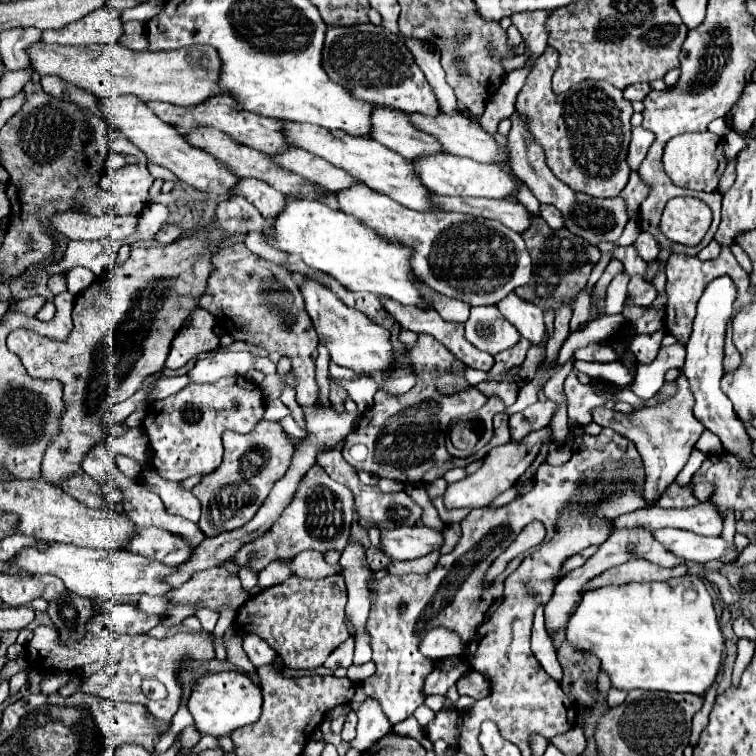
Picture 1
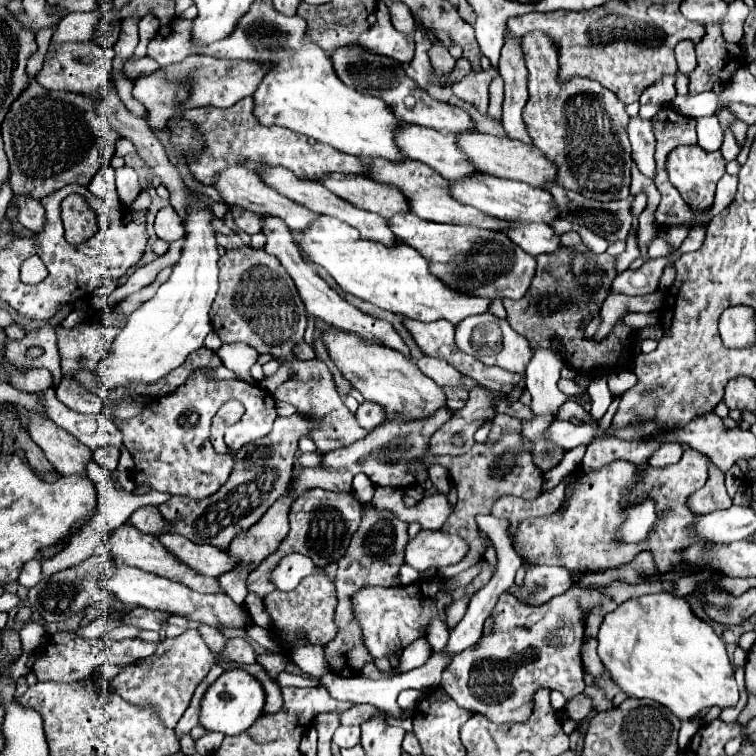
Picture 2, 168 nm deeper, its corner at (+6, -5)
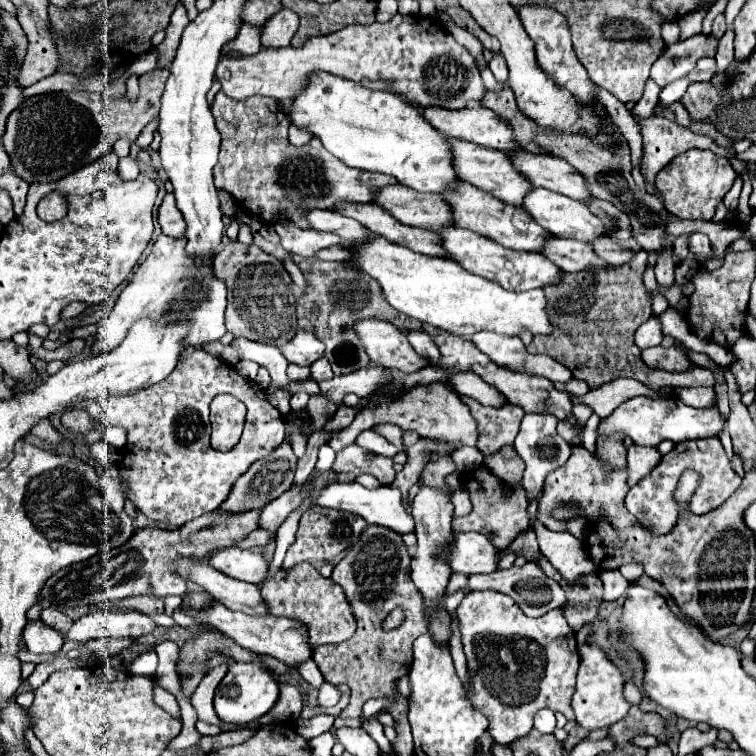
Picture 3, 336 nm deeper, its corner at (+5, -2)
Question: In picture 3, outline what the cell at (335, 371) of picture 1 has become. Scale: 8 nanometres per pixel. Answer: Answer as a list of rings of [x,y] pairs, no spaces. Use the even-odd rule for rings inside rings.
[[[341,406],[335,412],[333,418],[323,427],[325,431],[343,430],[347,428],[359,413],[357,408]]]

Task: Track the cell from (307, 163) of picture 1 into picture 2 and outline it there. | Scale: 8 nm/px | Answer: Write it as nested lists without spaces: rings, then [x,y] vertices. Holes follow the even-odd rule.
[[[328,173],[318,181],[326,189],[330,189],[334,195],[342,197],[344,201],[378,213],[384,219],[390,219],[396,213],[408,211],[404,195],[390,185],[376,183],[364,175],[344,175],[344,173]]]

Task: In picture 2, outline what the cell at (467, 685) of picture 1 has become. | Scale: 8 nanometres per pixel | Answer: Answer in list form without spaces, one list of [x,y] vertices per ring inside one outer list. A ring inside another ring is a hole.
[[[580,583],[572,585],[566,593],[542,603],[542,605],[526,605],[518,601],[510,593],[502,593],[494,611],[494,629],[488,637],[484,637],[476,647],[470,647],[460,653],[452,653],[448,667],[442,671],[442,689],[462,707],[472,713],[482,713],[494,723],[522,723],[530,717],[532,703],[530,695],[538,687],[558,689],[566,699],[584,691],[584,665],[582,665],[582,643],[584,643],[584,617],[594,607],[602,605],[604,593],[596,587],[584,587]]]

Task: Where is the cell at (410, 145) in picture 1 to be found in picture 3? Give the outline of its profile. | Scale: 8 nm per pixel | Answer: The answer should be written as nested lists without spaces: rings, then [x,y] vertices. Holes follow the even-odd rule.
[[[451,140],[451,144],[455,144],[455,168],[459,168],[459,176],[463,176],[465,182],[477,186],[483,192],[493,194],[495,198],[507,204],[523,204],[523,198],[531,192],[533,184],[511,164],[509,156],[503,156],[503,152],[495,152],[483,146],[475,146],[465,140]]]

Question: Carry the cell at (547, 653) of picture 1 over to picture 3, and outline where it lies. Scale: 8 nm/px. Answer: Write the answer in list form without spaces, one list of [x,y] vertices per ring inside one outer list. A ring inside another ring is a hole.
[[[548,708],[541,709],[534,717],[533,728],[542,734],[554,733],[556,729],[555,713]]]

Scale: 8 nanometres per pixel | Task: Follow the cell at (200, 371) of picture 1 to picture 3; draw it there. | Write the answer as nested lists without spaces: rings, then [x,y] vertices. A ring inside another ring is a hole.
[[[241,360],[235,365],[234,368],[246,380],[254,381],[260,366],[252,361]]]

